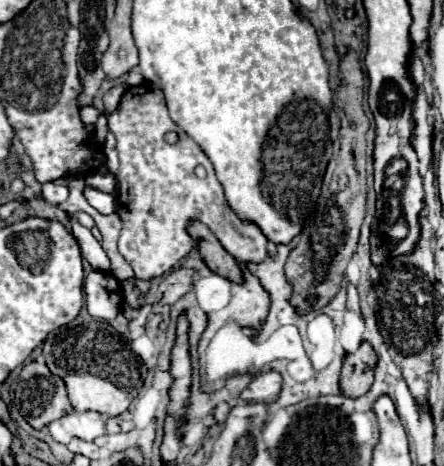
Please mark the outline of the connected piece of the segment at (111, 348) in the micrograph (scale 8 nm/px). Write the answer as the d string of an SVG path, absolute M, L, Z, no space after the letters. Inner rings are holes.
M88 322L54 330L42 348L46 366L66 382L66 392L74 410L96 410L106 416L122 414L142 386L140 358L132 352L128 340L108 322Z

